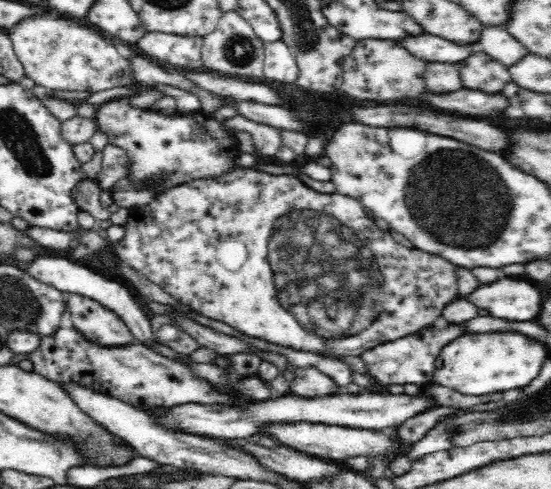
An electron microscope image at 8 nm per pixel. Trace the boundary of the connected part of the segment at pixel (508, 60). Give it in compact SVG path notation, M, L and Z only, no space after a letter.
M500 26L482 29L476 51L484 51L486 55L490 55L492 59L500 61L506 67L518 63L522 57L528 55L526 47Z

